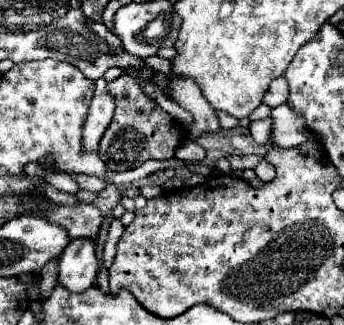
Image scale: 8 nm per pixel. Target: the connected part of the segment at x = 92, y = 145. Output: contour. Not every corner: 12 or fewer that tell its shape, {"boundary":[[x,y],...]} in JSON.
{"boundary":[[96,80],[88,120],[84,124],[84,152],[98,152],[112,122],[114,98],[108,82]]}

